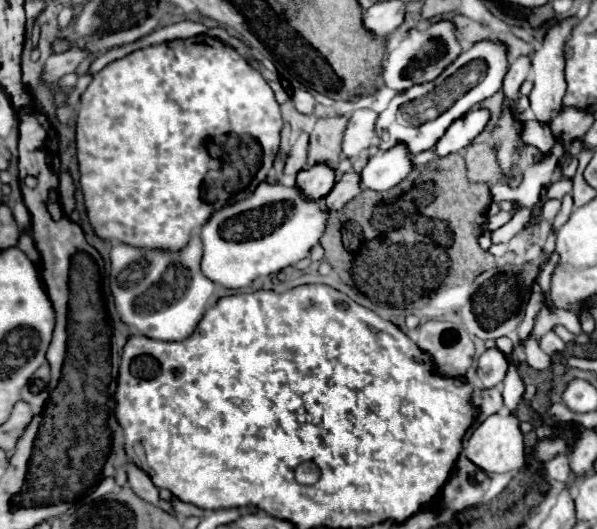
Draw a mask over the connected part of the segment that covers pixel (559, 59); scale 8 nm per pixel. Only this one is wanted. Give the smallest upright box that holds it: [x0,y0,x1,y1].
[528,17,576,123]

